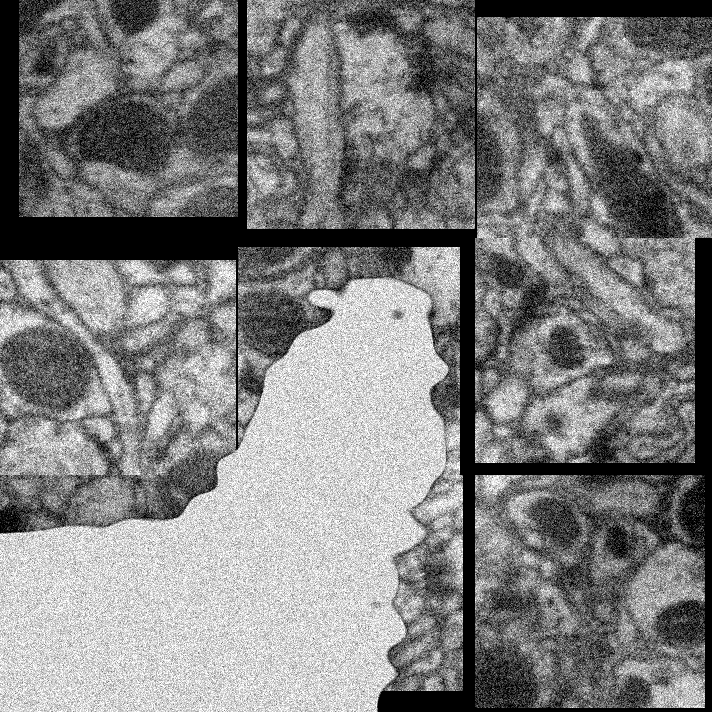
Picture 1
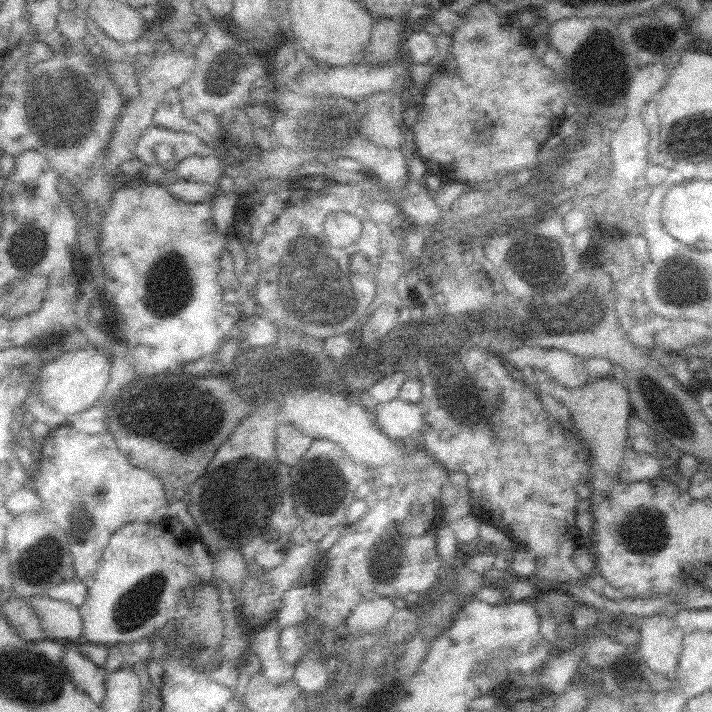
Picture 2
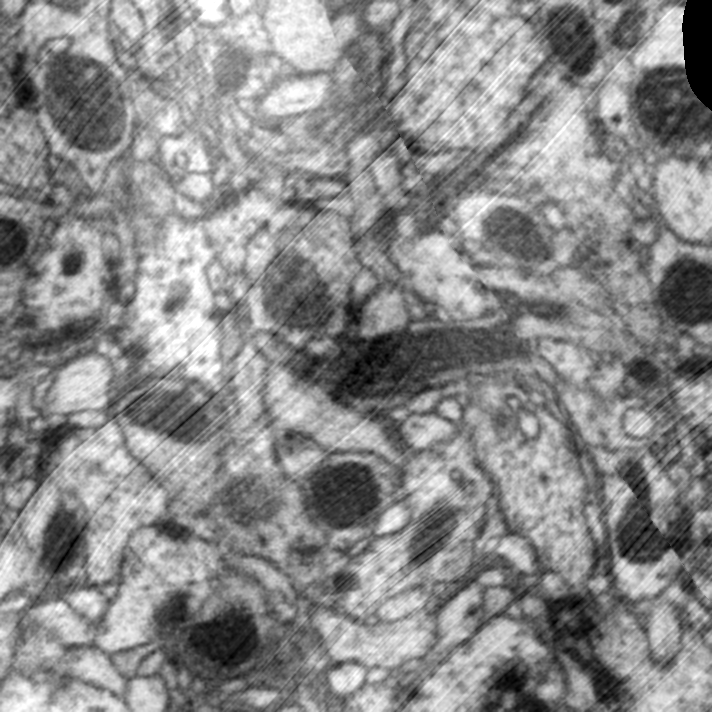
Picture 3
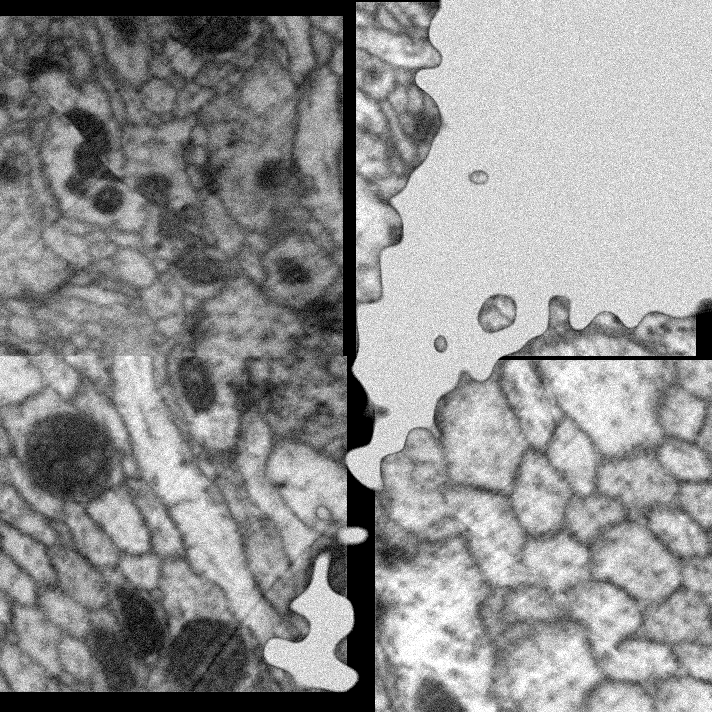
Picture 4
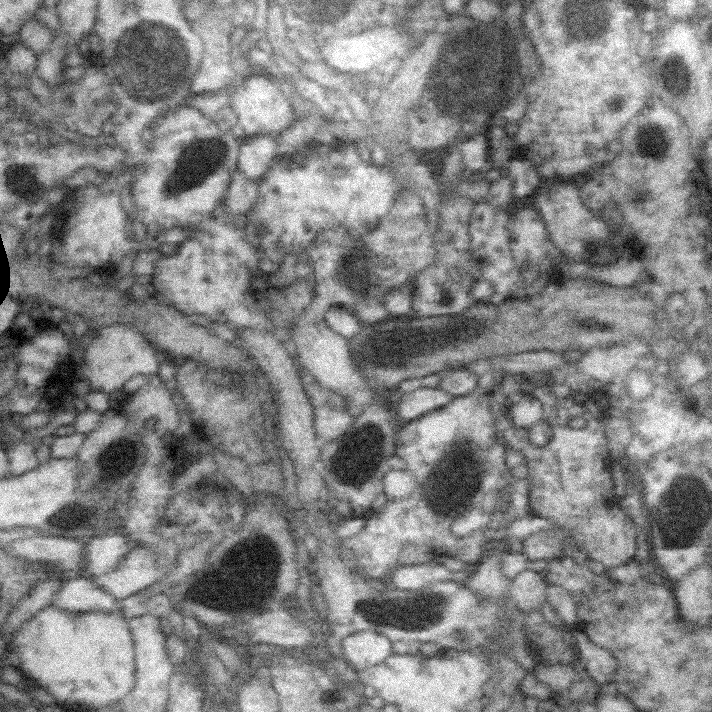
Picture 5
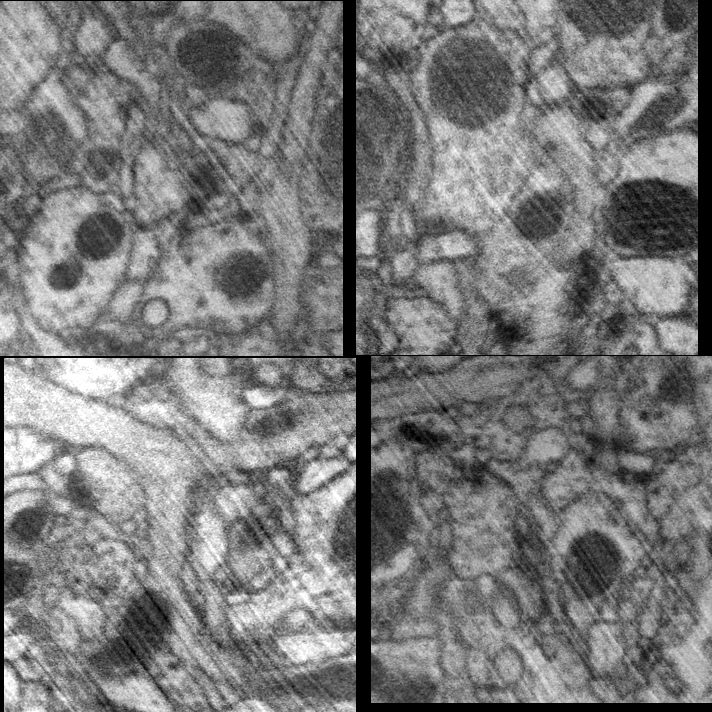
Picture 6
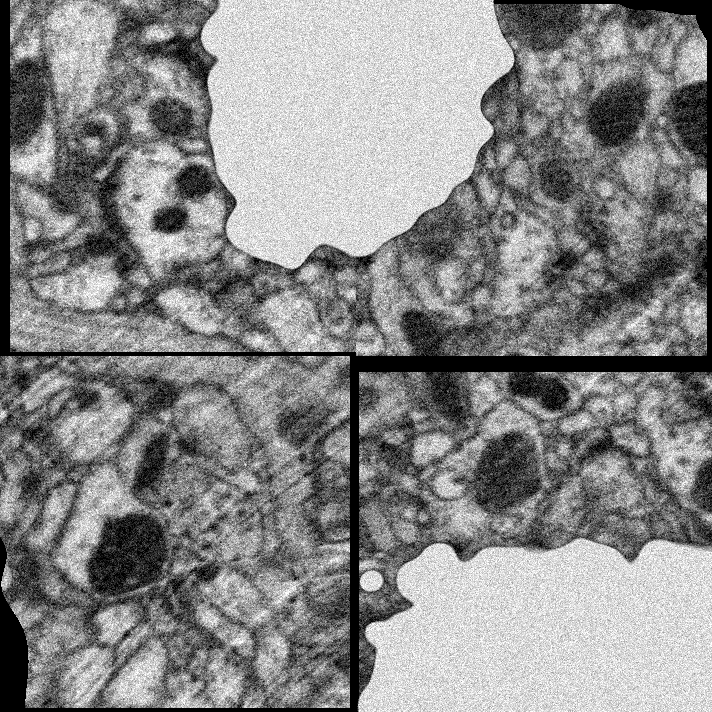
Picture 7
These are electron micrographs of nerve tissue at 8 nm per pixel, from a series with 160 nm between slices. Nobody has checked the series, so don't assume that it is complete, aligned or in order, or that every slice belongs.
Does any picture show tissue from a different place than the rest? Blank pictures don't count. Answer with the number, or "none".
4

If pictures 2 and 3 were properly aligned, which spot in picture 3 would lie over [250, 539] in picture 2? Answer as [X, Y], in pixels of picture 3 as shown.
[275, 546]

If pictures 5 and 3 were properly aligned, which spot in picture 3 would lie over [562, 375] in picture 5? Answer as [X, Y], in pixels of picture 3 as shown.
[533, 389]

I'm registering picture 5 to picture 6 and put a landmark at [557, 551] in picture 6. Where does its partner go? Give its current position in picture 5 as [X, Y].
[648, 488]

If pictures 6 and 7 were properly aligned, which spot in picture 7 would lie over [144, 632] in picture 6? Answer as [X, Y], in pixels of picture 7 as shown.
[277, 581]

